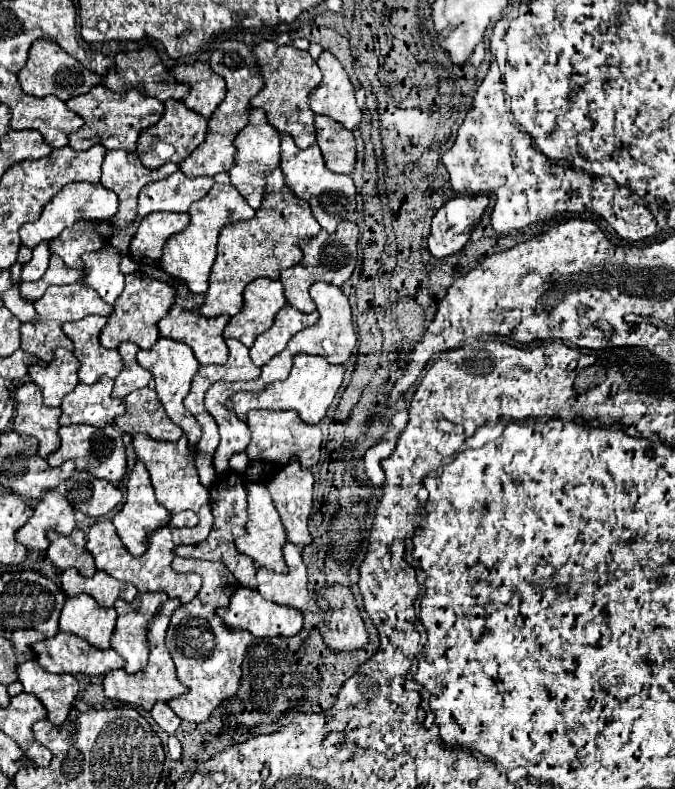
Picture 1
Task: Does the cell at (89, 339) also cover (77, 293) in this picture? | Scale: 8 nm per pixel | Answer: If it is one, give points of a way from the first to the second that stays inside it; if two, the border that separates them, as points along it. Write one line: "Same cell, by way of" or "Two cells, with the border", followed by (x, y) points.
Two cells, with the border (72, 351), (74, 349), (73, 342), (65, 335), (62, 328), (66, 322), (77, 322), (83, 319), (83, 317), (88, 316), (108, 318)

